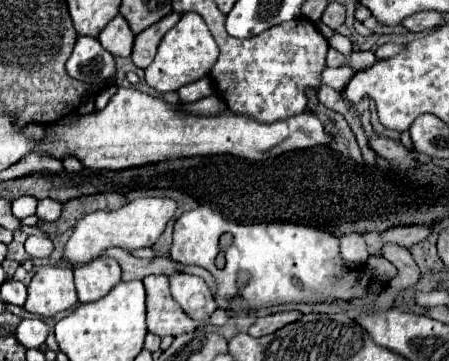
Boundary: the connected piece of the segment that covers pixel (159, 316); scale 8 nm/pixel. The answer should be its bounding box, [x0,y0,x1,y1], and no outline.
[144,276,200,338]

